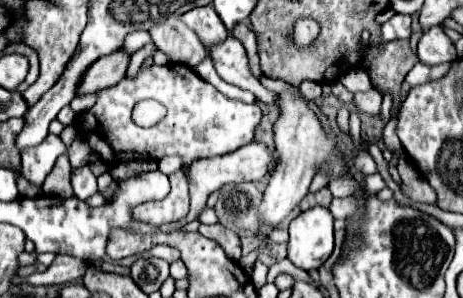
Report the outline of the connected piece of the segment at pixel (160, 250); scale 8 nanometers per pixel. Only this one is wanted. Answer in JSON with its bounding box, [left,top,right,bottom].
[140,244,179,262]

